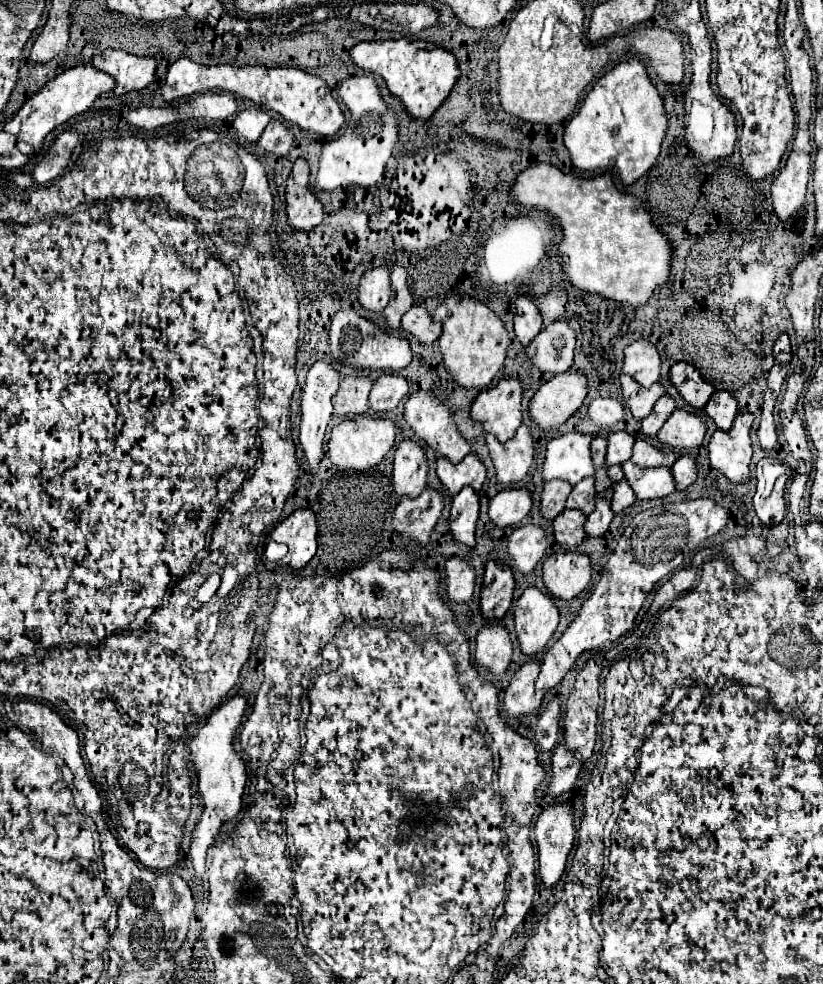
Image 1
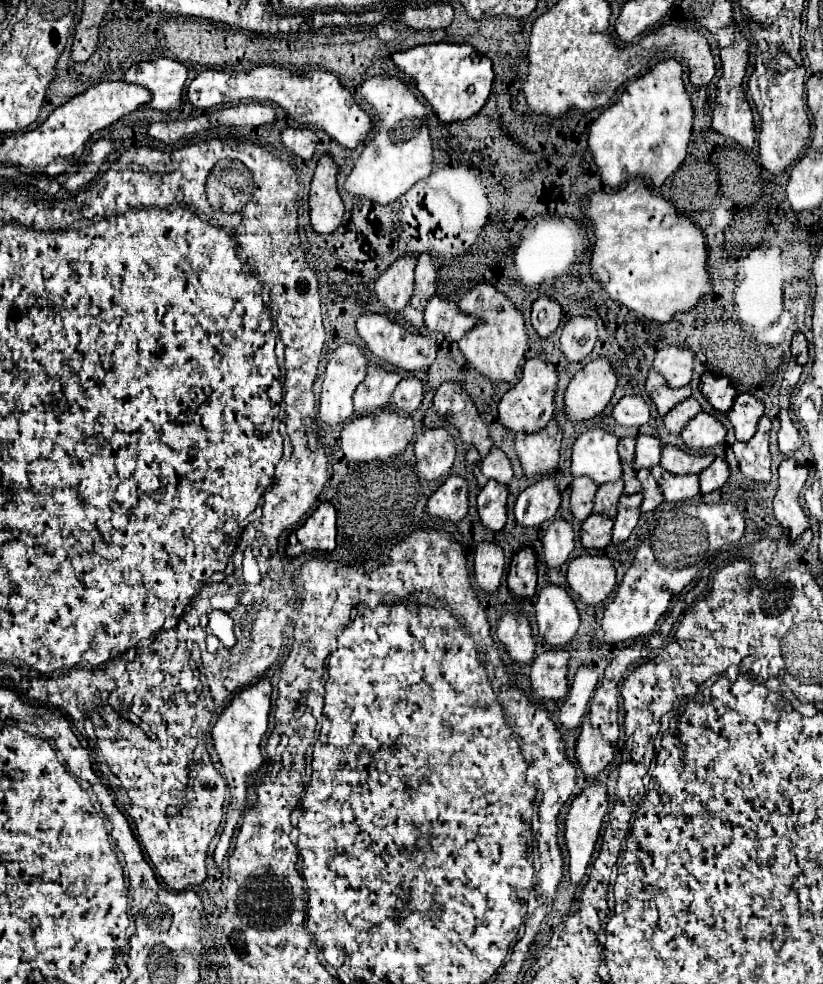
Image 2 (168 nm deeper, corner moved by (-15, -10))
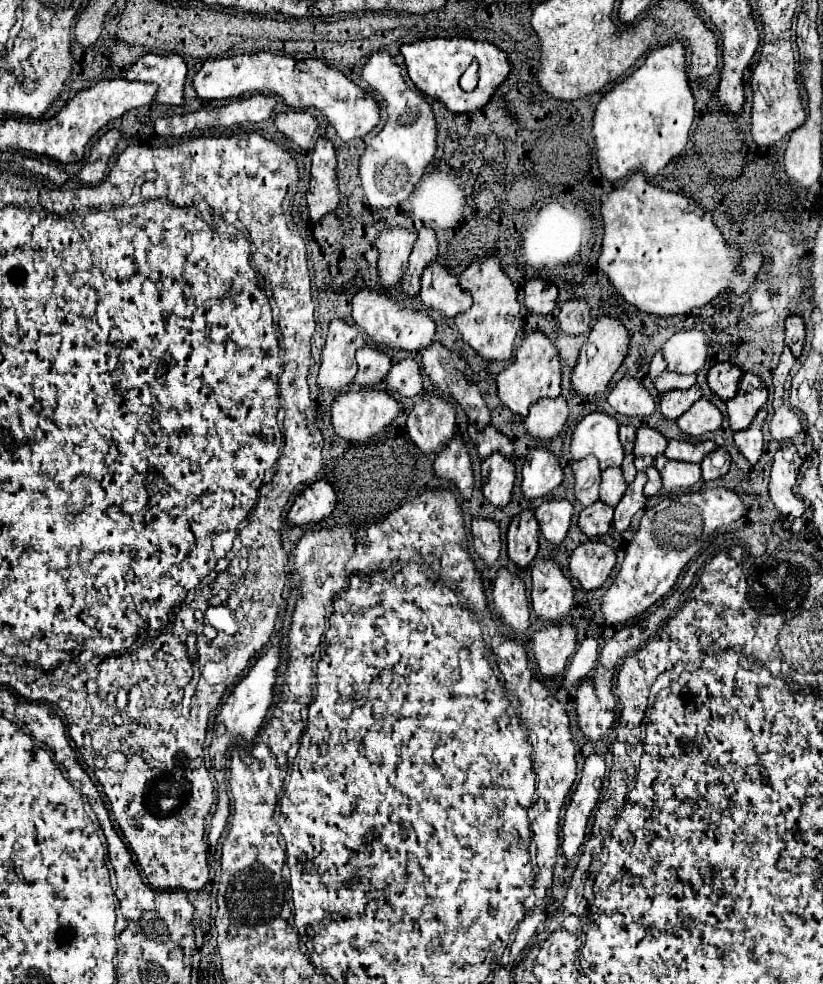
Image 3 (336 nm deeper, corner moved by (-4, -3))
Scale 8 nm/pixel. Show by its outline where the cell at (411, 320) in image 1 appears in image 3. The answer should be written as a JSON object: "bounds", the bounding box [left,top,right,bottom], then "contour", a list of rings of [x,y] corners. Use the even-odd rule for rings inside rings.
{"bounds":[419,261,471,319],"contour":[[[433,261],[433,265],[421,277],[419,299],[425,307],[435,309],[449,319],[457,313],[465,313],[471,305],[471,297],[469,293],[459,289],[457,277],[451,275],[437,261]]]}

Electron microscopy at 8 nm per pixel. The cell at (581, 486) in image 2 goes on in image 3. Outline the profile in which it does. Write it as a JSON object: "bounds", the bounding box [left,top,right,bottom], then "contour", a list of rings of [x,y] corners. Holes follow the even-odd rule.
{"bounds":[573,457,601,507],"contour":[[[587,457],[573,463],[573,475],[575,475],[575,499],[581,503],[581,507],[589,507],[599,499],[599,483],[601,483],[601,471],[595,457]]]}

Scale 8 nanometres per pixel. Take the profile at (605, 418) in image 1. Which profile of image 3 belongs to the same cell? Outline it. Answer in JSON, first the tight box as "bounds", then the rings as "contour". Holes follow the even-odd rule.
{"bounds":[607,377,655,417],"contour":[[[623,377],[607,395],[607,403],[621,415],[647,417],[655,411],[655,401],[639,379]]]}

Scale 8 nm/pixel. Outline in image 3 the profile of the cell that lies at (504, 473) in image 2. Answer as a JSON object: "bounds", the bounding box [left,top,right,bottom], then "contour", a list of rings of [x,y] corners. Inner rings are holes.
{"bounds":[469,425,513,459],"contour":[[[469,425],[469,435],[475,445],[475,451],[481,459],[487,459],[491,453],[499,451],[503,457],[511,457],[513,443],[493,427],[485,427],[485,431],[477,431],[475,425]]]}

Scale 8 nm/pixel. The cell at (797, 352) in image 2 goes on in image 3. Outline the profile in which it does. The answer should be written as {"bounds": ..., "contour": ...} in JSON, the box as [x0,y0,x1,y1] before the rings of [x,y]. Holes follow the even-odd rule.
{"bounds":[785,317,805,357],"contour":[[[787,317],[785,321],[785,343],[793,351],[795,357],[801,355],[803,351],[803,339],[805,339],[805,327],[801,317]]]}

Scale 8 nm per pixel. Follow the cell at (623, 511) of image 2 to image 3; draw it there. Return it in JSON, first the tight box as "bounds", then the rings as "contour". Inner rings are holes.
{"bounds":[613,473,645,531],"contour":[[[637,473],[635,481],[631,485],[627,485],[625,495],[621,497],[619,505],[615,507],[615,515],[613,515],[613,529],[615,531],[625,531],[631,523],[631,517],[645,507],[645,495],[643,495],[643,485],[645,485],[645,473]]]}

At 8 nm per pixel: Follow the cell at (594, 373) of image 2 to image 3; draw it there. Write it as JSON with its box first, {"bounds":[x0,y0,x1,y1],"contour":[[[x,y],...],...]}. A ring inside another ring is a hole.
{"bounds":[571,317,629,397],"contour":[[[599,317],[595,327],[591,329],[587,341],[583,343],[577,365],[573,369],[573,375],[571,375],[573,393],[581,395],[581,397],[593,397],[597,393],[603,393],[607,389],[613,373],[623,363],[625,353],[627,353],[627,345],[629,345],[627,329],[613,317]]]}

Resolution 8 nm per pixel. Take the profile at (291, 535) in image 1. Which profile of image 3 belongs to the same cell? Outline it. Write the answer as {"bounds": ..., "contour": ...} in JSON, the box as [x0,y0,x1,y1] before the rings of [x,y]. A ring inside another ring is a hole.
{"bounds":[287,481,335,525],"contour":[[[317,481],[307,487],[293,503],[287,521],[291,525],[309,525],[321,523],[331,515],[335,507],[335,493],[327,481]]]}

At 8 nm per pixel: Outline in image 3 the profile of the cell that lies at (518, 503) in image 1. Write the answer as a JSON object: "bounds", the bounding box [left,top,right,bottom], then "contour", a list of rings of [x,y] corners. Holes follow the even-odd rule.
{"bounds":[521,447,563,501],"contour":[[[541,447],[531,449],[523,465],[523,481],[521,481],[523,497],[527,501],[545,497],[553,489],[557,489],[561,481],[563,481],[563,471],[559,467],[559,461],[547,449]]]}

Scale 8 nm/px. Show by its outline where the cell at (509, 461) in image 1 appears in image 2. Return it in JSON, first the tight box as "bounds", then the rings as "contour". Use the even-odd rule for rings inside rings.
{"bounds":[516,420,562,476],"contour":[[[550,420],[542,432],[532,432],[532,436],[516,434],[516,452],[522,462],[526,476],[550,474],[560,458],[562,428],[556,420]]]}

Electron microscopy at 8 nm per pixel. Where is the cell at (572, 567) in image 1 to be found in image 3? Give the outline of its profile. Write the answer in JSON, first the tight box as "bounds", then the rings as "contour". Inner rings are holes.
{"bounds":[569,541,617,591],"contour":[[[599,541],[579,545],[569,557],[569,573],[581,583],[585,591],[599,589],[613,571],[617,557],[615,551]]]}

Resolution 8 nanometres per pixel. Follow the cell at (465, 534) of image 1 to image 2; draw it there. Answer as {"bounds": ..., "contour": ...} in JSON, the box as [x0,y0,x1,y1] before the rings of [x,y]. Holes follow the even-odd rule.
{"bounds":[478,480,508,530],"contour":[[[488,480],[488,484],[478,494],[478,514],[486,528],[490,530],[504,528],[506,502],[508,502],[508,486],[496,480]]]}

